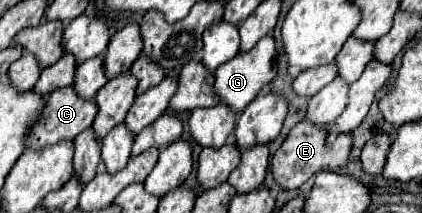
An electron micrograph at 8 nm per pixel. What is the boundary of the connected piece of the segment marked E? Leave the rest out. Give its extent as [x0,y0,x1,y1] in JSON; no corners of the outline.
[272,119,352,189]

